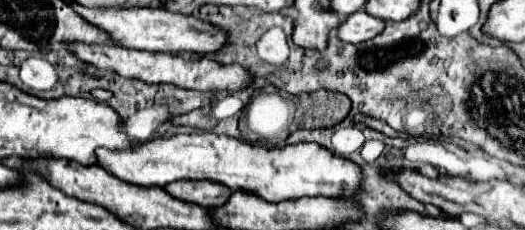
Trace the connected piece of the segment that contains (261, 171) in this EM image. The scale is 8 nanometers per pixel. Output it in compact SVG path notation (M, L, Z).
M195 133L195 135L173 135L159 137L147 143L135 143L131 149L107 151L99 147L95 151L99 167L121 181L139 187L167 185L181 179L207 179L223 183L231 191L249 191L265 201L285 201L299 197L351 197L361 191L359 167L343 157L335 157L331 151L317 143L297 143L267 149L261 145L249 145L235 137Z

